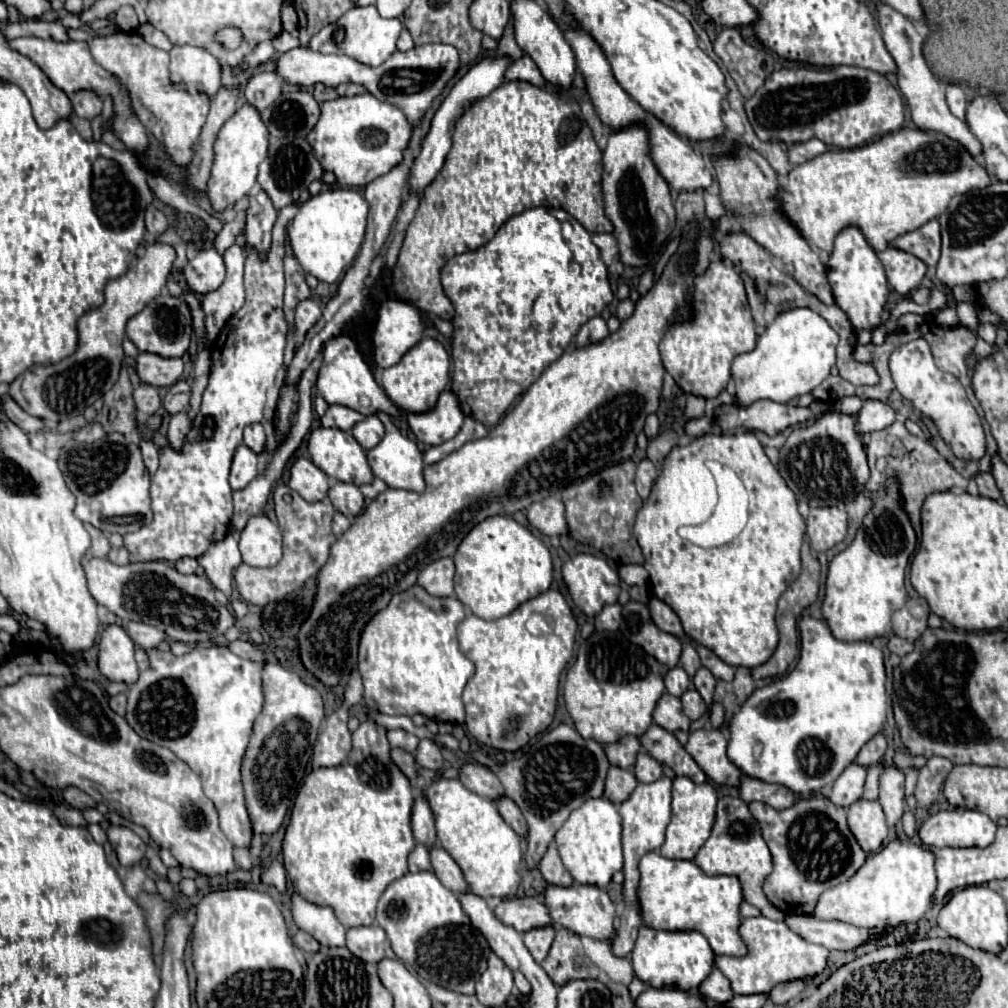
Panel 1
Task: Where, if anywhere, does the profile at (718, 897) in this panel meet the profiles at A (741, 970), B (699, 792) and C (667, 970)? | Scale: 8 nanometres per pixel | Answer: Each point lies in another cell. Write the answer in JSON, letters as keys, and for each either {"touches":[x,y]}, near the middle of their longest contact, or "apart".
{"A":{"touches":[742,941]},"B":{"touches":[672,858]},"C":{"touches":[685,930]}}

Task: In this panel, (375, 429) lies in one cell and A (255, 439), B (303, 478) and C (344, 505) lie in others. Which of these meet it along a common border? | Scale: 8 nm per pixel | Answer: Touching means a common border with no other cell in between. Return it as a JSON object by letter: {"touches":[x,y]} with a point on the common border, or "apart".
{"A":"apart","B":"apart","C":"apart"}

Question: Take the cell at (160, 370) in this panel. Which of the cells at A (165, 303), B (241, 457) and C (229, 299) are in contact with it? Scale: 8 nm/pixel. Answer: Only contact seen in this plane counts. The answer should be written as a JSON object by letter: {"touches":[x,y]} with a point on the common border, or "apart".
{"A":{"touches":[161,355]},"B":"apart","C":"apart"}

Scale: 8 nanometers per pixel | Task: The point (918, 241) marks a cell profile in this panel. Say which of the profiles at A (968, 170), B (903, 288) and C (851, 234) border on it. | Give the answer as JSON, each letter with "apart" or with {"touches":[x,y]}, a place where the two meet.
{"A":{"touches":[912,230]},"B":{"touches":[912,254]},"C":"apart"}

